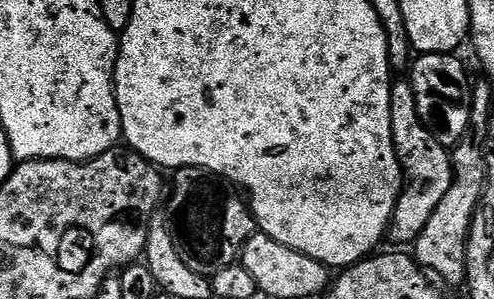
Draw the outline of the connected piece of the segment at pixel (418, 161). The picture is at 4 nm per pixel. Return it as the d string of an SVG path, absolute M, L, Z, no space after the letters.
M395 80L390 87L390 106L392 107L392 143L402 168L402 194L394 208L388 230L389 240L394 240L398 247L413 246L414 241L428 227L428 219L432 219L432 211L440 207L440 199L448 195L448 187L454 182L454 167L451 150L445 149L436 139L432 139L432 131L420 123L420 115L416 111L416 95L412 91L409 80Z

